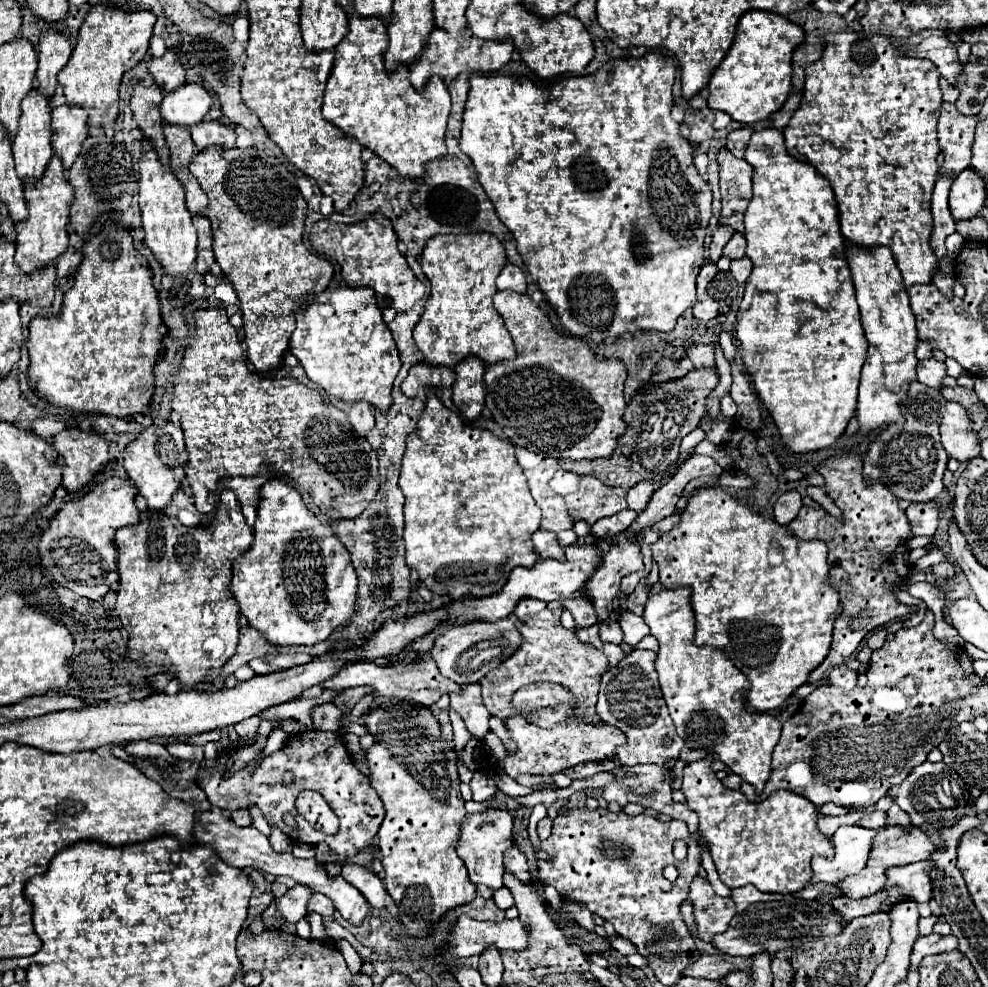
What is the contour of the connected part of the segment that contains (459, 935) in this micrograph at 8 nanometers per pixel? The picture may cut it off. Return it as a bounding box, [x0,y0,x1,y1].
[440,915,530,959]

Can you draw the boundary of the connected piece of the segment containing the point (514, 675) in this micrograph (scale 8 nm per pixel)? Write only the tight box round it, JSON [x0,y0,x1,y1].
[480,597,608,727]

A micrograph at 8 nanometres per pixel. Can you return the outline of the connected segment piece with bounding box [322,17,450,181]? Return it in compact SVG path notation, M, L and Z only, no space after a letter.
M350 17L350 31L334 49L336 59L324 91L322 117L376 153L402 177L418 181L424 177L426 163L446 153L444 135L450 115L450 93L440 79L432 81L424 93L416 93L410 83L410 69L396 69L388 77L384 69L386 49L386 27L380 25L380 19Z

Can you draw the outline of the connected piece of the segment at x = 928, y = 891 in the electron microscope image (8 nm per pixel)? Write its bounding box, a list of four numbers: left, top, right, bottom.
[882,861,932,911]

